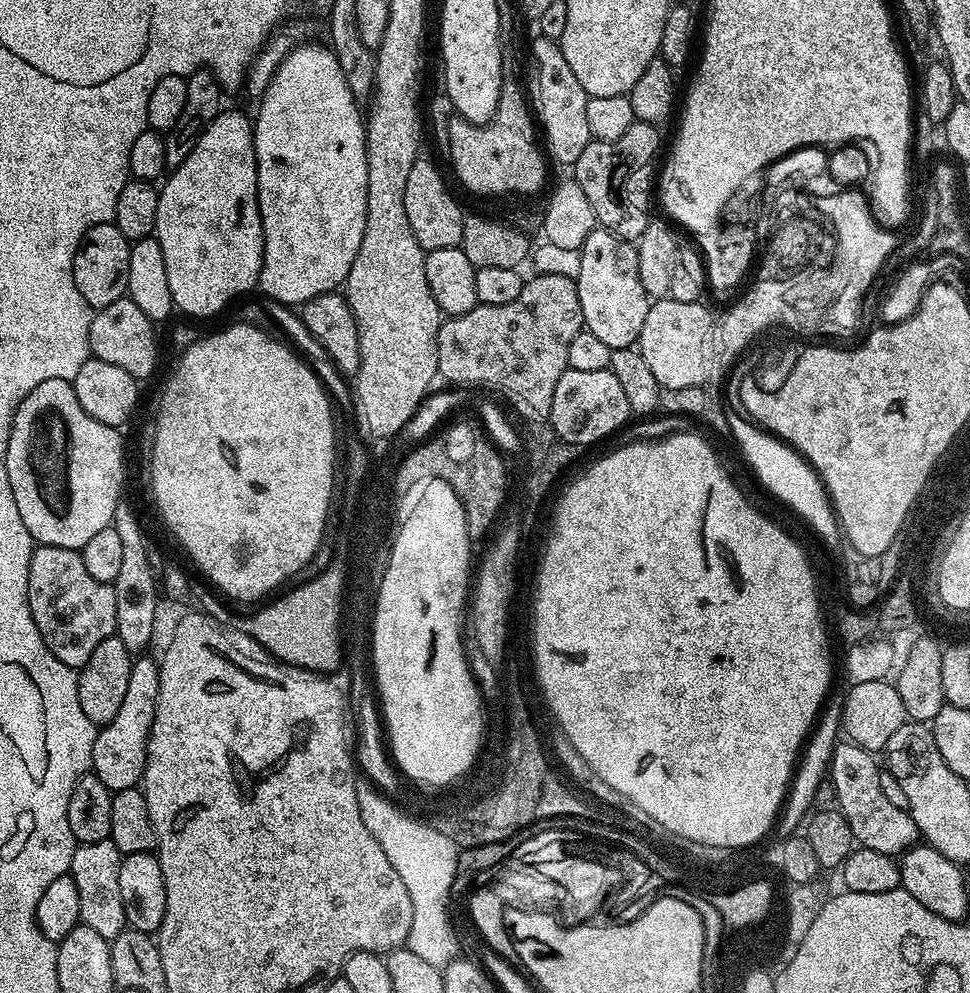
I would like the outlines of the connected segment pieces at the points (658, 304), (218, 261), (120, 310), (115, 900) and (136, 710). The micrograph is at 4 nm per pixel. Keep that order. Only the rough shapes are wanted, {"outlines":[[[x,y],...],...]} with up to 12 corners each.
{"outlines":[[[700,302],[649,303],[638,347],[661,389],[705,383]],[[221,110],[159,185],[173,305],[259,285],[249,113]],[[133,300],[93,315],[88,351],[137,382],[155,370],[154,321]],[[109,838],[77,844],[71,875],[80,923],[111,941],[128,919],[122,853]],[[132,661],[126,698],[97,731],[91,771],[112,793],[144,779],[160,665]]]}

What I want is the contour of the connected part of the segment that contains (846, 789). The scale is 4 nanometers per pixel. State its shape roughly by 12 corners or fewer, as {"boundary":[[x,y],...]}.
{"boundary":[[837,743],[830,779],[861,848],[896,858],[921,839],[882,794],[877,757]]}

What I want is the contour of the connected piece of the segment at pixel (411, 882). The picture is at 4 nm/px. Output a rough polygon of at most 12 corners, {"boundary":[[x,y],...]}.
{"boundary":[[375,783],[362,822],[414,906],[406,947],[435,968],[458,956],[448,896],[458,853],[404,820]]}

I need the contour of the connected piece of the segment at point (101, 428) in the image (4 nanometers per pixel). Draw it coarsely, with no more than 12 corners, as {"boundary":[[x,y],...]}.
{"boundary":[[50,378],[6,474],[37,545],[84,548],[122,503],[124,444]]}

